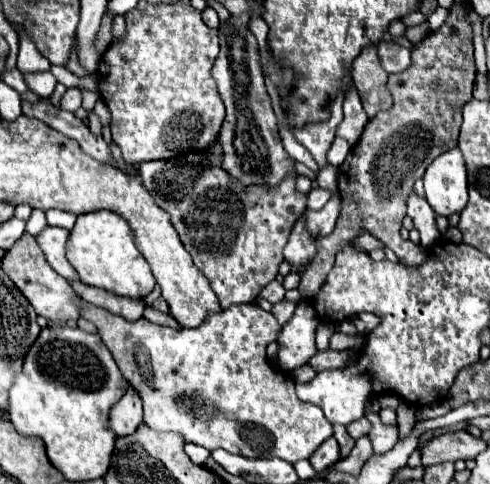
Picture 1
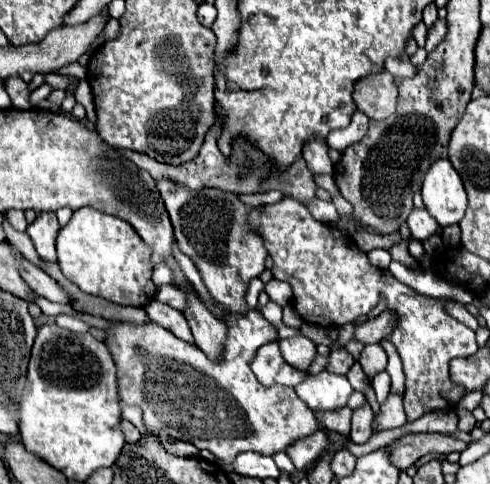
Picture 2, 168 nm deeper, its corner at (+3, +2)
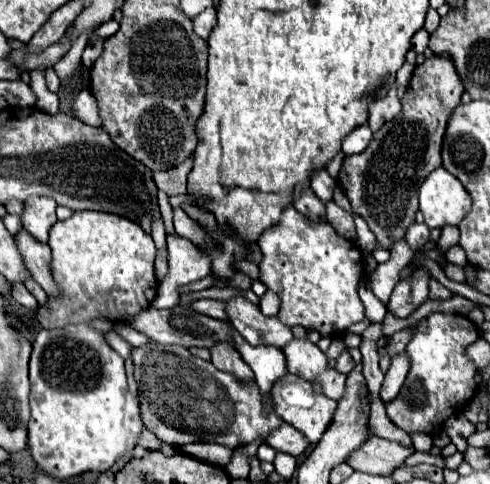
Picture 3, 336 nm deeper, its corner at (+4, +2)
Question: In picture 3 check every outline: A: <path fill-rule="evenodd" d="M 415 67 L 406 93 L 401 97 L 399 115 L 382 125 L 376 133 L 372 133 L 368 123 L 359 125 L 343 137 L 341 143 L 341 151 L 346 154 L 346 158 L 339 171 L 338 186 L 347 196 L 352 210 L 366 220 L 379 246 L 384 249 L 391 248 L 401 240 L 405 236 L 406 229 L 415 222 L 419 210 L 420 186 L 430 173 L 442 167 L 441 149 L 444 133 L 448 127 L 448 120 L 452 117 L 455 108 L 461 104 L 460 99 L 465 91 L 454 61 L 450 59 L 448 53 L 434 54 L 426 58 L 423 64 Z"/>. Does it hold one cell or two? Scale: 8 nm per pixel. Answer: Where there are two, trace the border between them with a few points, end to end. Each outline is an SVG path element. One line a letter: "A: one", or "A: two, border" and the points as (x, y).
A: two, border (373, 133), (363, 150), (346, 155)

